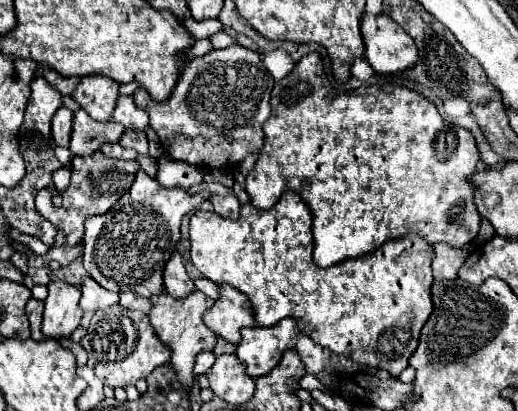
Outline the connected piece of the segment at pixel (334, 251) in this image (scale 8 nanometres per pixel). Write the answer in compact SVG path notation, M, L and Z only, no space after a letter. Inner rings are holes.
M317 52L305 54L295 68L283 78L279 80L273 90L271 90L271 118L267 120L267 124L263 124L263 132L265 132L265 144L263 150L259 150L259 160L255 164L255 168L247 174L245 180L245 190L251 196L251 204L257 208L273 208L279 200L279 196L285 190L293 190L301 194L301 198L309 204L311 212L313 212L313 236L315 236L315 264L321 268L339 264L343 260L349 258L357 258L357 256L365 256L375 252L379 246L383 246L389 240L399 240L399 236L405 234L415 234L425 238L429 244L437 244L437 242L445 242L451 246L465 246L467 242L471 242L477 234L479 234L479 226L481 226L481 216L477 212L475 206L475 184L471 182L471 174L475 174L477 170L477 162L479 162L479 150L475 144L475 138L469 130L465 128L457 128L457 126L449 126L439 110L435 108L433 102L429 102L427 98L423 98L419 92L405 88L405 86L391 86L391 84L369 84L369 86L361 86L357 90L353 90L353 94L345 94L345 92L337 92L331 82L327 80L325 68L323 68L323 60ZM303 180L309 182L307 188L303 188Z

